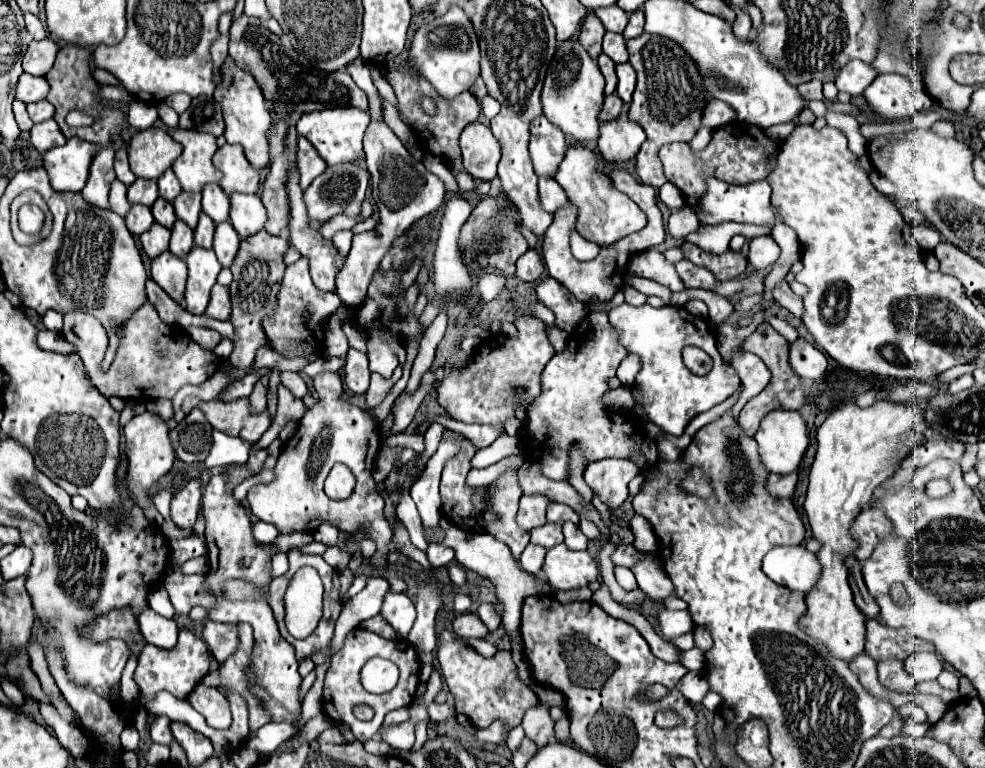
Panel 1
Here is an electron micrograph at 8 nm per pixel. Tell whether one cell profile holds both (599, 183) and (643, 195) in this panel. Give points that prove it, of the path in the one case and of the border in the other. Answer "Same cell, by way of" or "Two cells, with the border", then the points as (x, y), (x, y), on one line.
Two cells, with the border (603, 246), (618, 242), (625, 238), (625, 236), (641, 230), (648, 222), (647, 215), (641, 208), (627, 194), (615, 188), (607, 172)

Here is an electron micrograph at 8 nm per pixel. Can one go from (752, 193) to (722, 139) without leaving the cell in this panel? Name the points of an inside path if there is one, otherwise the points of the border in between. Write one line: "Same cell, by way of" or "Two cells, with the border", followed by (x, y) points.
Two cells, with the border (692, 208), (697, 207), (700, 204), (701, 198), (707, 193), (706, 179), (708, 177), (715, 177), (727, 184), (734, 185), (747, 185), (767, 179)

